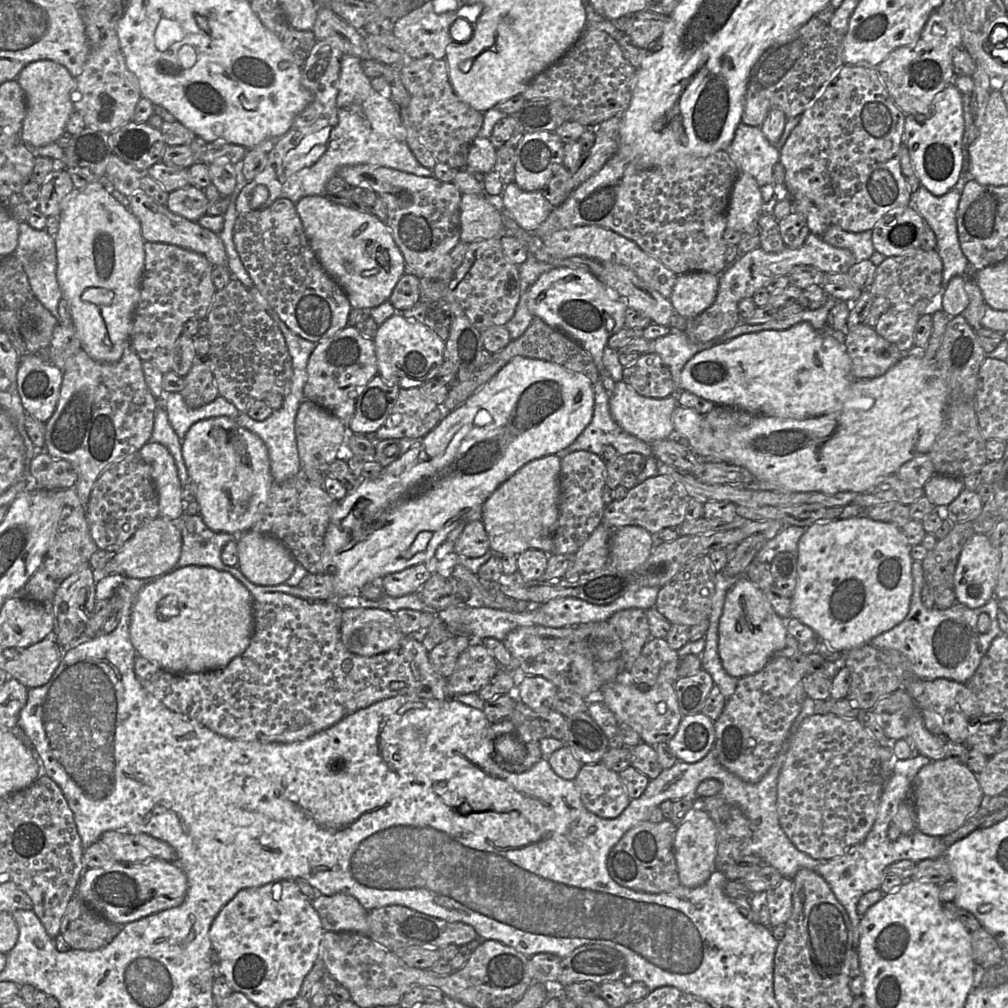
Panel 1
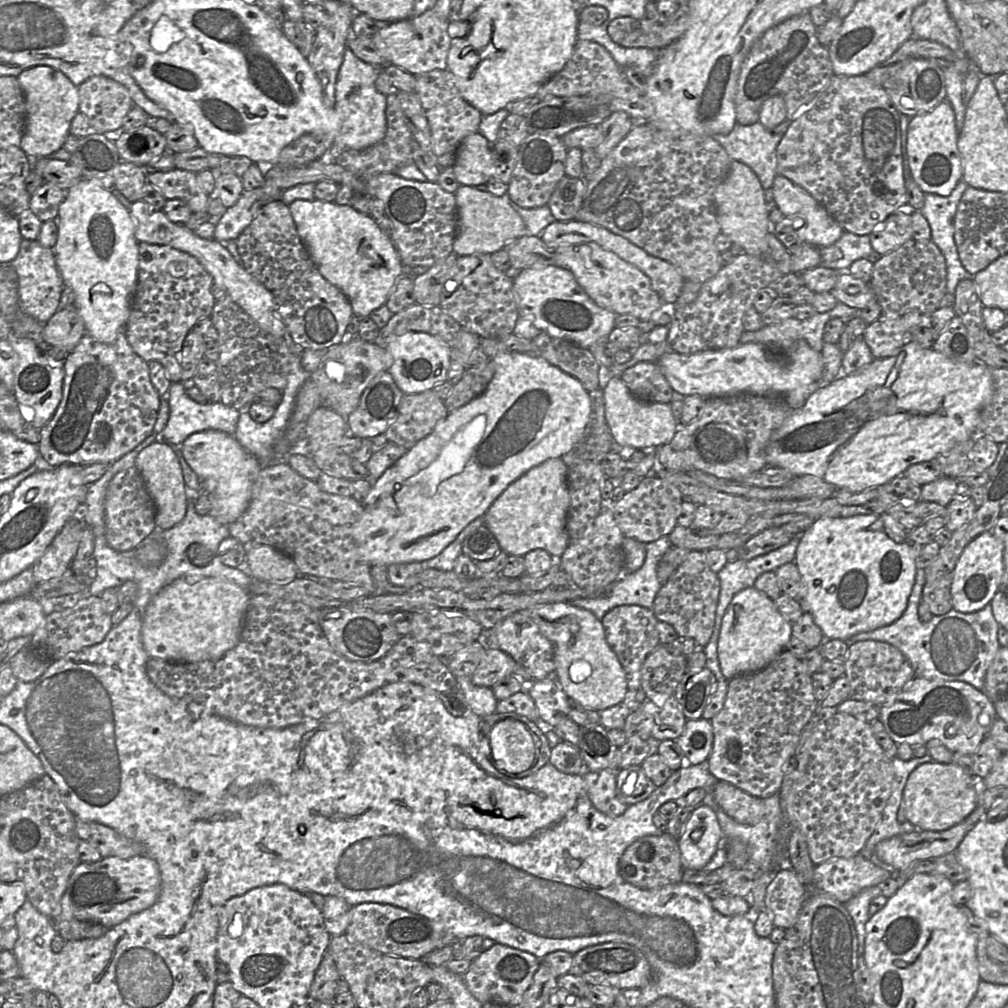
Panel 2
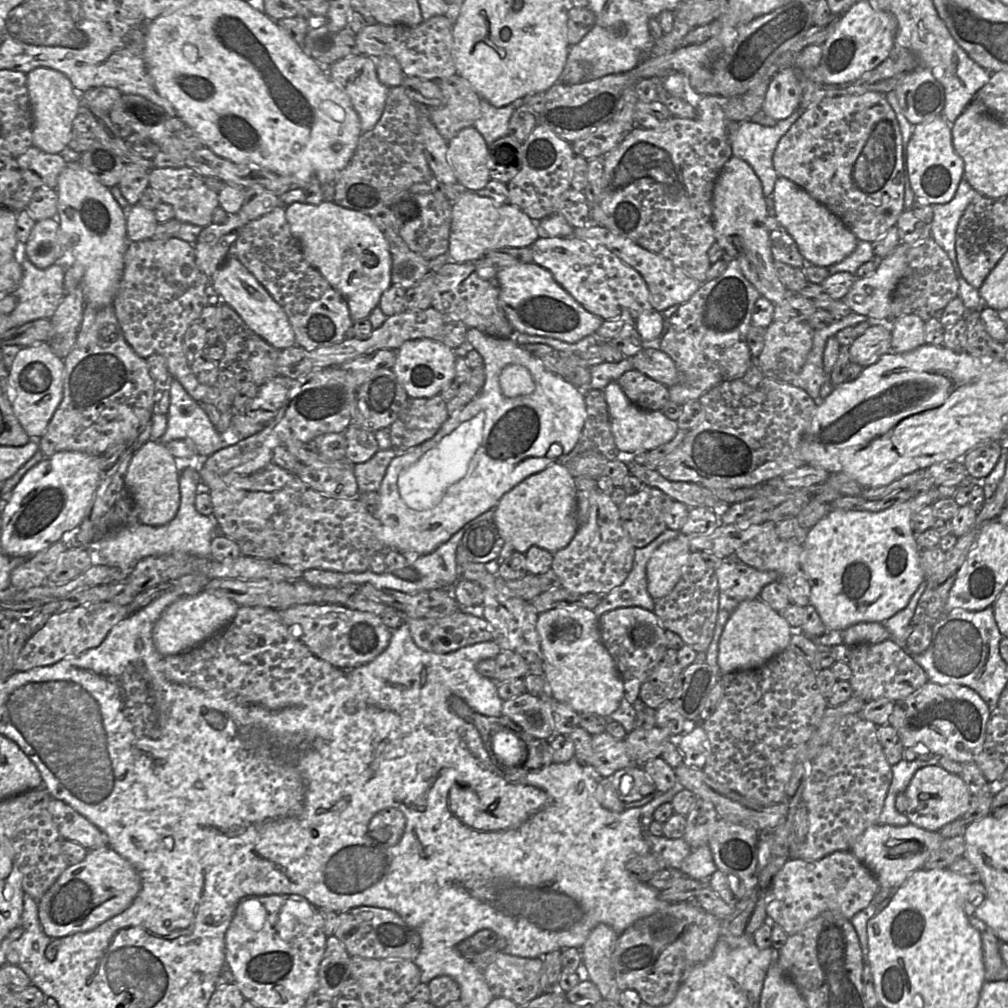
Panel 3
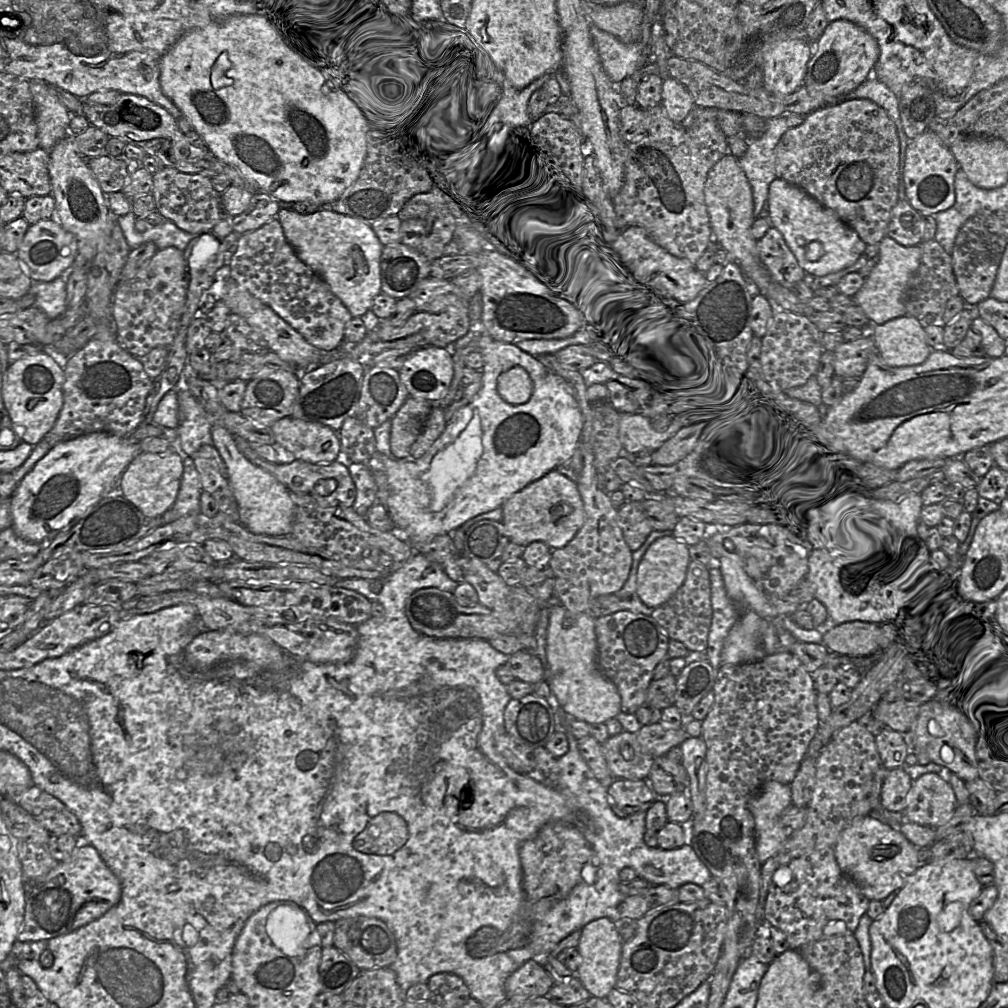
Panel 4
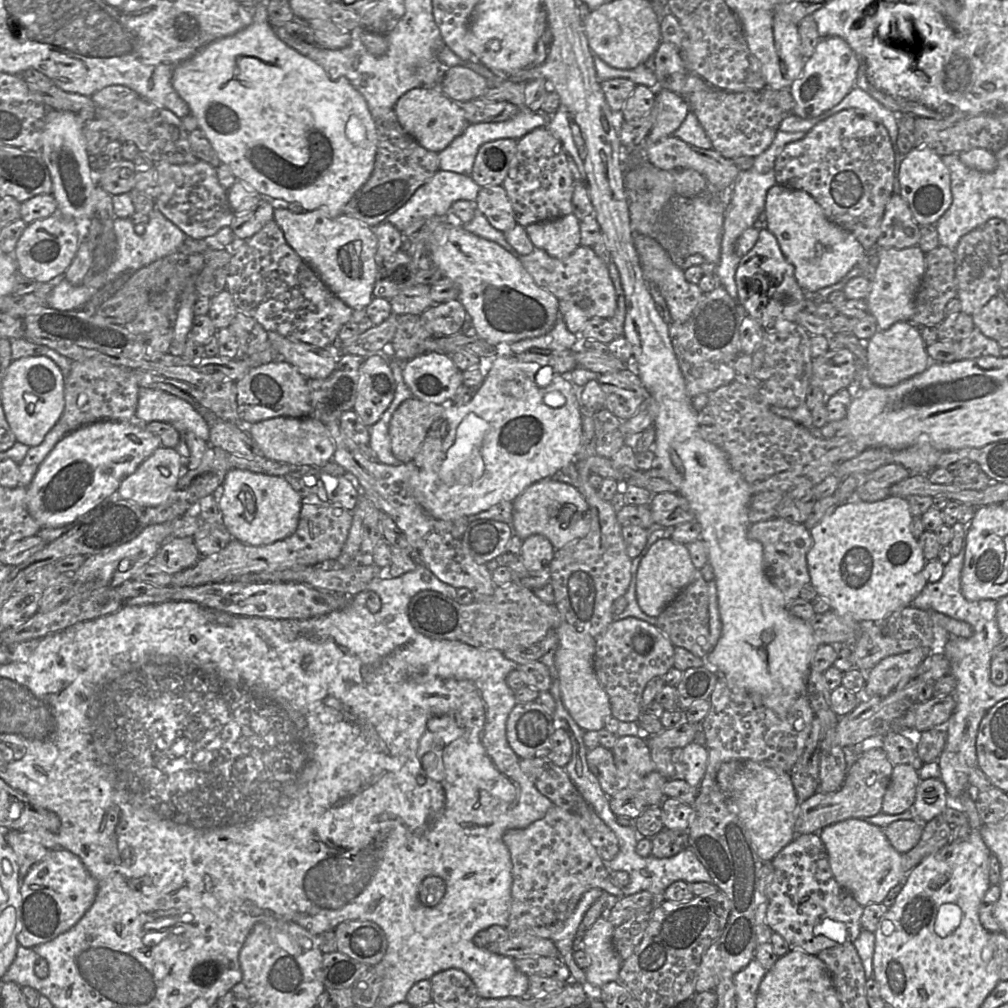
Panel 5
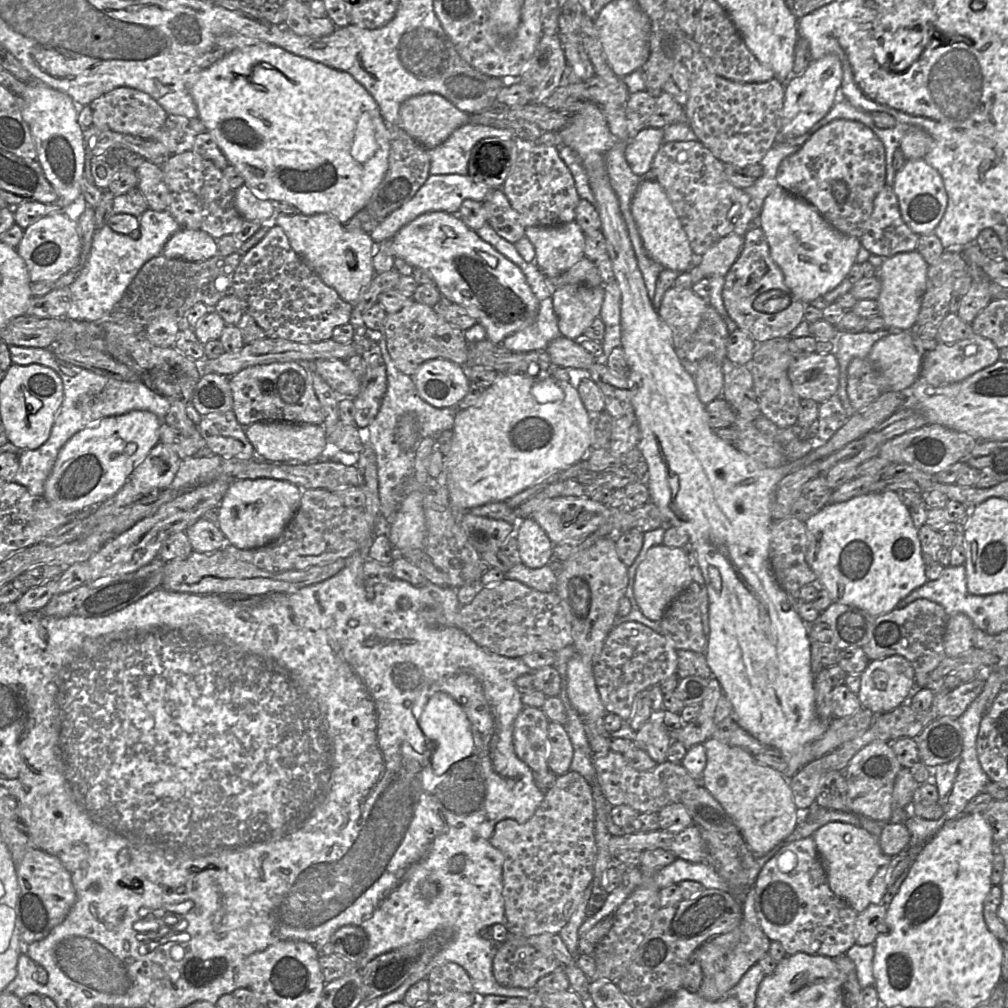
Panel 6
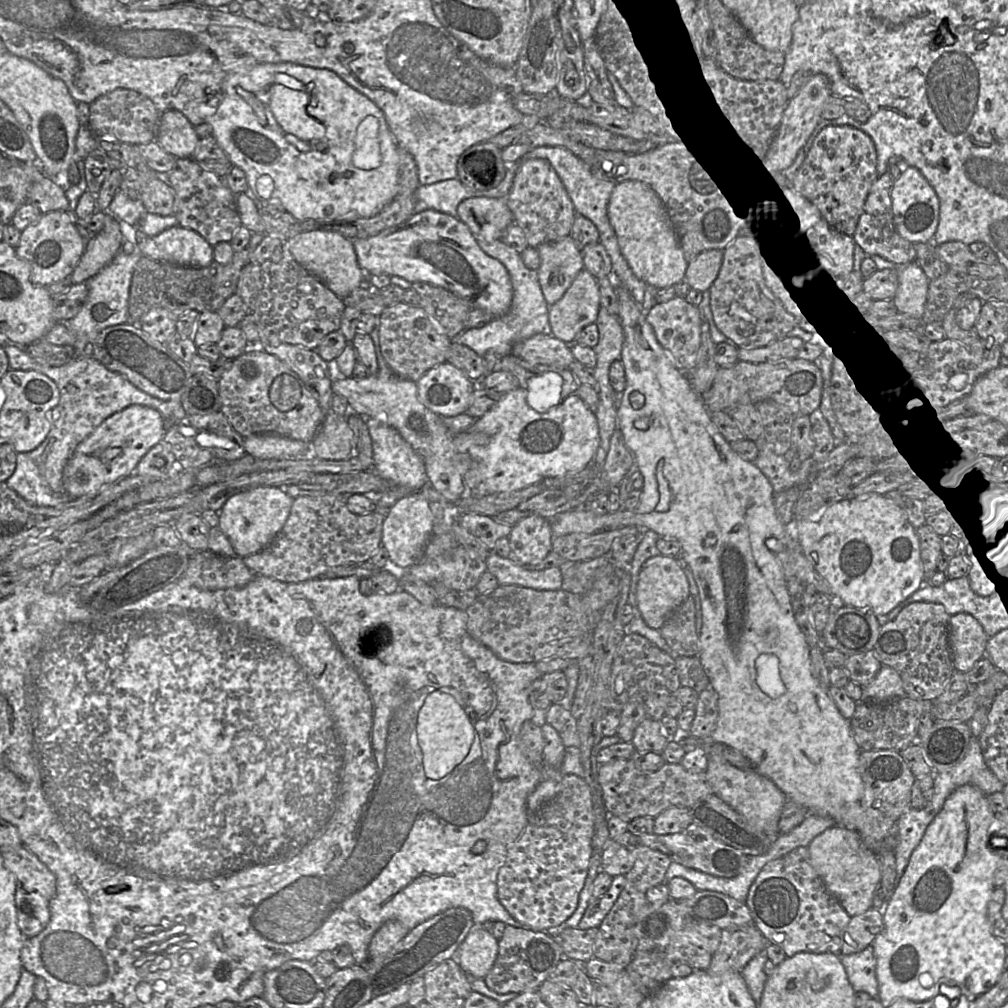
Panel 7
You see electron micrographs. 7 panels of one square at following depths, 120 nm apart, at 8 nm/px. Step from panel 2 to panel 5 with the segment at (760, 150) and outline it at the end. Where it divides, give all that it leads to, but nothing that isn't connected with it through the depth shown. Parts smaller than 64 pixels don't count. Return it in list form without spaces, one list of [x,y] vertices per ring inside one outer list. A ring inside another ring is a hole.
[[[778,129],[771,145],[764,152],[754,157],[754,164],[749,170],[739,172],[732,185],[731,201],[724,212],[721,257],[720,262],[716,264],[715,275],[718,278],[719,285],[722,285],[734,299],[737,299],[735,272],[741,260],[735,251],[737,240],[746,229],[754,226],[759,215],[765,210],[767,192],[776,184],[776,158],[788,143],[802,139],[805,134],[805,132],[783,132]]]

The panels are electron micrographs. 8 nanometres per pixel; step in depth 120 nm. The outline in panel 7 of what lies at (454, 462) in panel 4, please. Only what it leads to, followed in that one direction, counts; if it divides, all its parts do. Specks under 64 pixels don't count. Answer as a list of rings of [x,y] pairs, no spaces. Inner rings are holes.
[[[518,387],[500,399],[467,430],[489,436],[485,445],[471,446],[468,453],[481,472],[479,496],[513,492],[542,481],[563,477],[590,465],[599,447],[594,412],[576,394],[544,412],[528,405],[526,389]]]

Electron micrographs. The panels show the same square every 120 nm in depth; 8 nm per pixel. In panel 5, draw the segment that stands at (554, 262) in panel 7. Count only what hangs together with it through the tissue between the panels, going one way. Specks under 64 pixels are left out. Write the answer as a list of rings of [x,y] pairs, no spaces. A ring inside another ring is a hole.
[[[574,213],[525,227],[535,248],[557,259],[567,258],[580,244],[580,221]]]

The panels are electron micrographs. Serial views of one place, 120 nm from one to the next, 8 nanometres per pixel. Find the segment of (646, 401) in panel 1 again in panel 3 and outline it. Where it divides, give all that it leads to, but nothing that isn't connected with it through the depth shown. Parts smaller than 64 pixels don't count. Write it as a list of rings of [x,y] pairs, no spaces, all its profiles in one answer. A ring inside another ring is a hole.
[[[617,382],[609,383],[605,389],[611,432],[621,454],[649,452],[671,441],[679,430],[677,421],[667,418],[662,411],[642,410],[625,395]]]

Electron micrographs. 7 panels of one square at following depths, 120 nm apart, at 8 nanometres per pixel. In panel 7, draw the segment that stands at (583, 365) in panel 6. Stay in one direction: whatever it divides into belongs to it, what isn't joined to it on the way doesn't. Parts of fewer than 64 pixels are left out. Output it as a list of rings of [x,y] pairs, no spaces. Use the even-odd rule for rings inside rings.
[[[535,334],[530,338],[515,343],[511,354],[531,365],[569,368],[575,360],[570,344],[552,334]]]

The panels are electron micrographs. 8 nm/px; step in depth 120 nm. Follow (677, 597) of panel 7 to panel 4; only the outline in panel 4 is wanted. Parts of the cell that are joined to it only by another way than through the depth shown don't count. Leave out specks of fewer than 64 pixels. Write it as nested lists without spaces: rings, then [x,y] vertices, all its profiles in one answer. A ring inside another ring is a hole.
[[[673,535],[655,540],[638,567],[637,594],[641,601],[654,609],[667,602],[684,583],[690,562],[689,547]]]

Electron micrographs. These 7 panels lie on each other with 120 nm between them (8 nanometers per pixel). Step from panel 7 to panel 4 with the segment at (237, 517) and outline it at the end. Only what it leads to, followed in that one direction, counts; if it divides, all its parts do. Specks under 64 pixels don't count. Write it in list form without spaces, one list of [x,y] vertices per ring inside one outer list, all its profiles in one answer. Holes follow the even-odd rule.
[[[213,425],[212,440],[225,463],[229,483],[238,505],[240,523],[254,534],[291,535],[295,505],[290,490],[272,474],[252,464],[238,449],[234,436],[222,425]]]

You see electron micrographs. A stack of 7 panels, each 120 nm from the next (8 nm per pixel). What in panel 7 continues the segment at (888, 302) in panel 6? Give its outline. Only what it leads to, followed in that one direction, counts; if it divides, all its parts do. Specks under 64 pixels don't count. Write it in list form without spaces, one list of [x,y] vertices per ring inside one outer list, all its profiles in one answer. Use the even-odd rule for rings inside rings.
[[[916,261],[898,267],[898,287],[892,298],[895,310],[921,318],[927,297],[929,279]]]

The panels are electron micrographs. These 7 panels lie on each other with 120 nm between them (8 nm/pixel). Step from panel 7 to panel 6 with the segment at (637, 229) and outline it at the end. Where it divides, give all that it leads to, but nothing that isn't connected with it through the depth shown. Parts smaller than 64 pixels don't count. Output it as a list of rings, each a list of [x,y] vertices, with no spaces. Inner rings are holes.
[[[644,179],[638,185],[631,202],[631,214],[647,254],[663,269],[680,273],[693,266],[693,252],[683,226],[663,187],[653,179]]]

